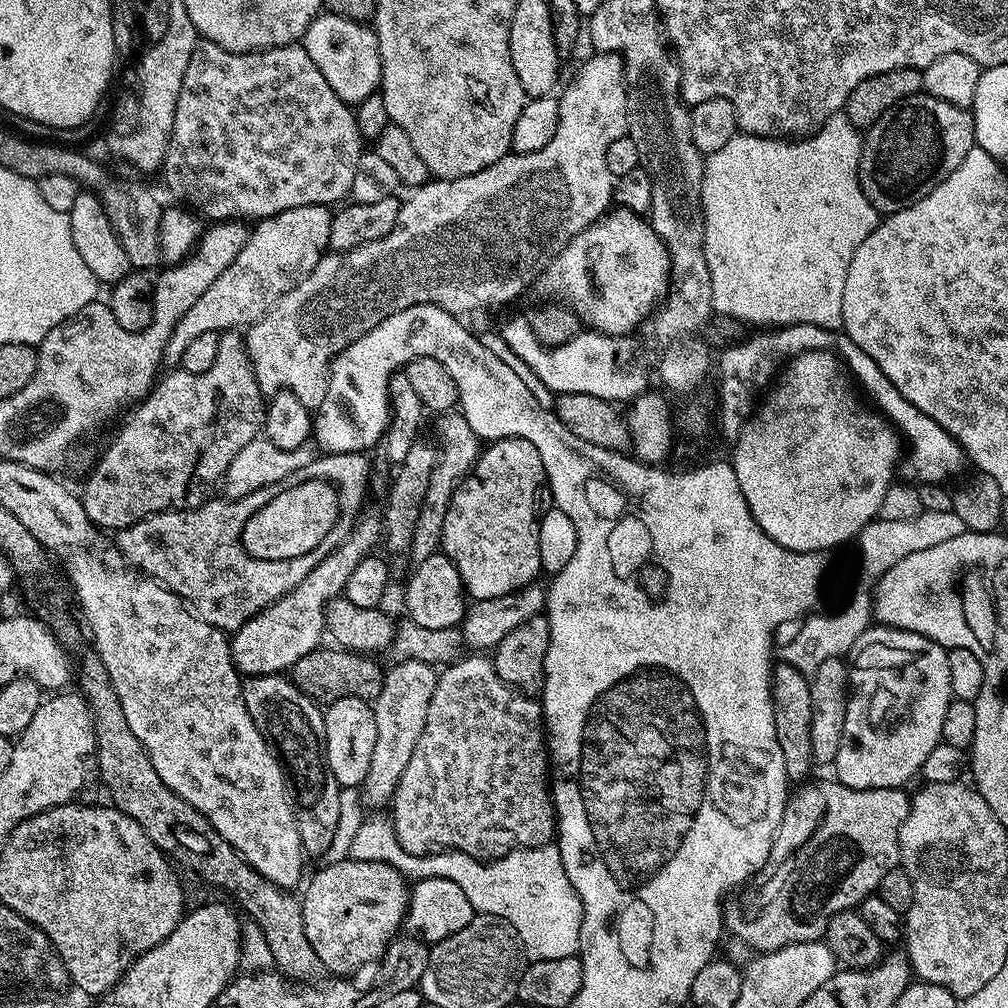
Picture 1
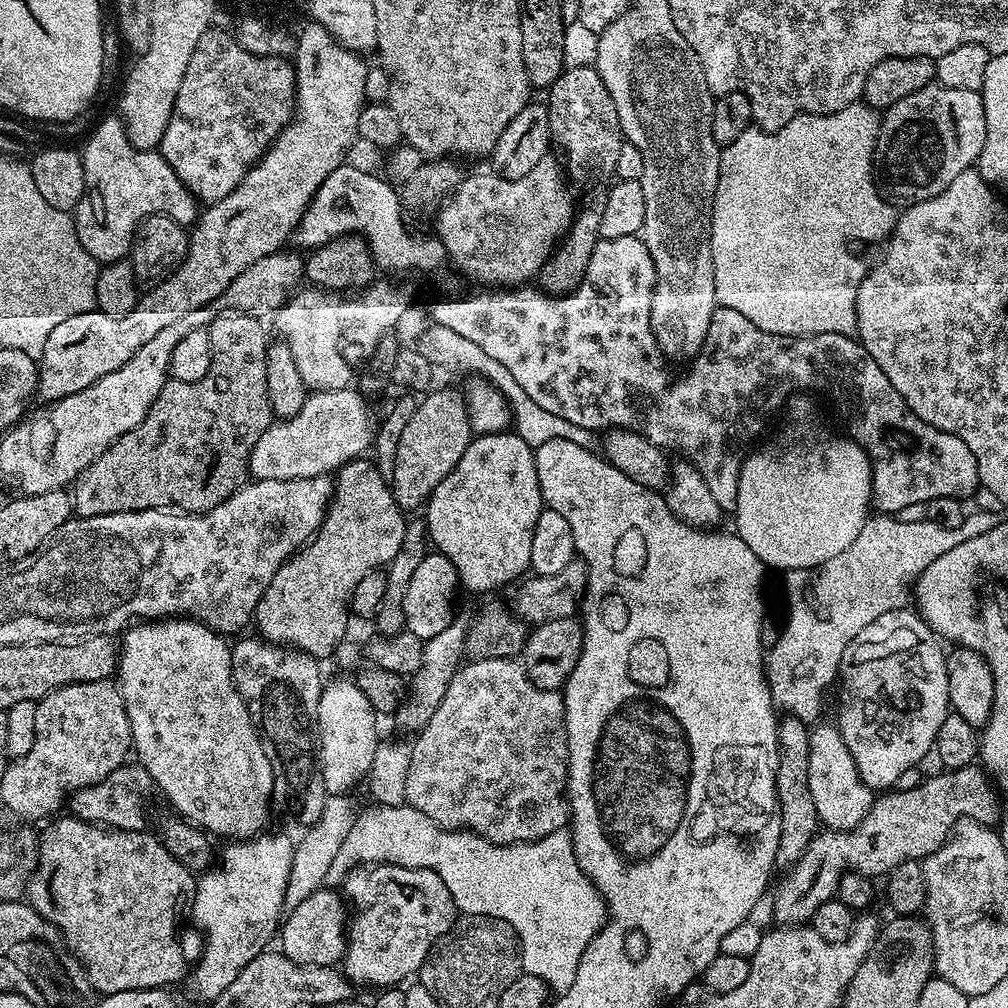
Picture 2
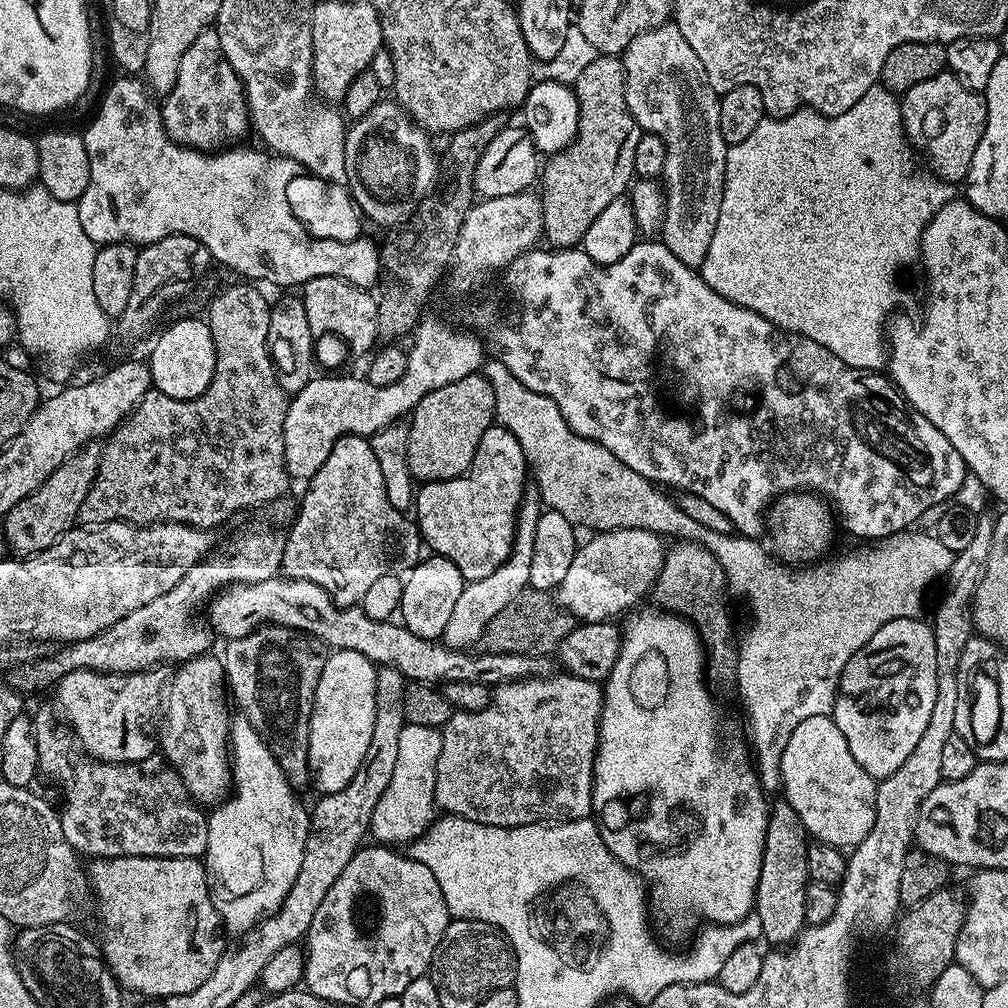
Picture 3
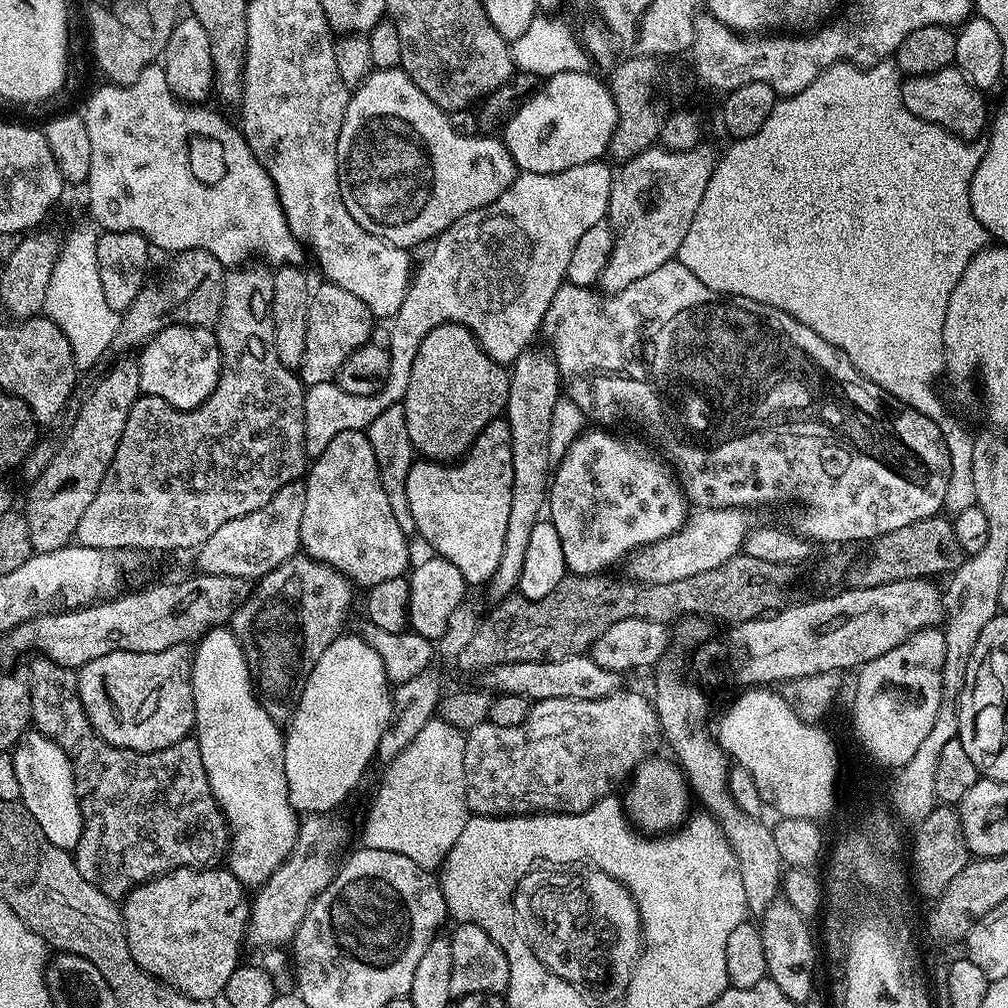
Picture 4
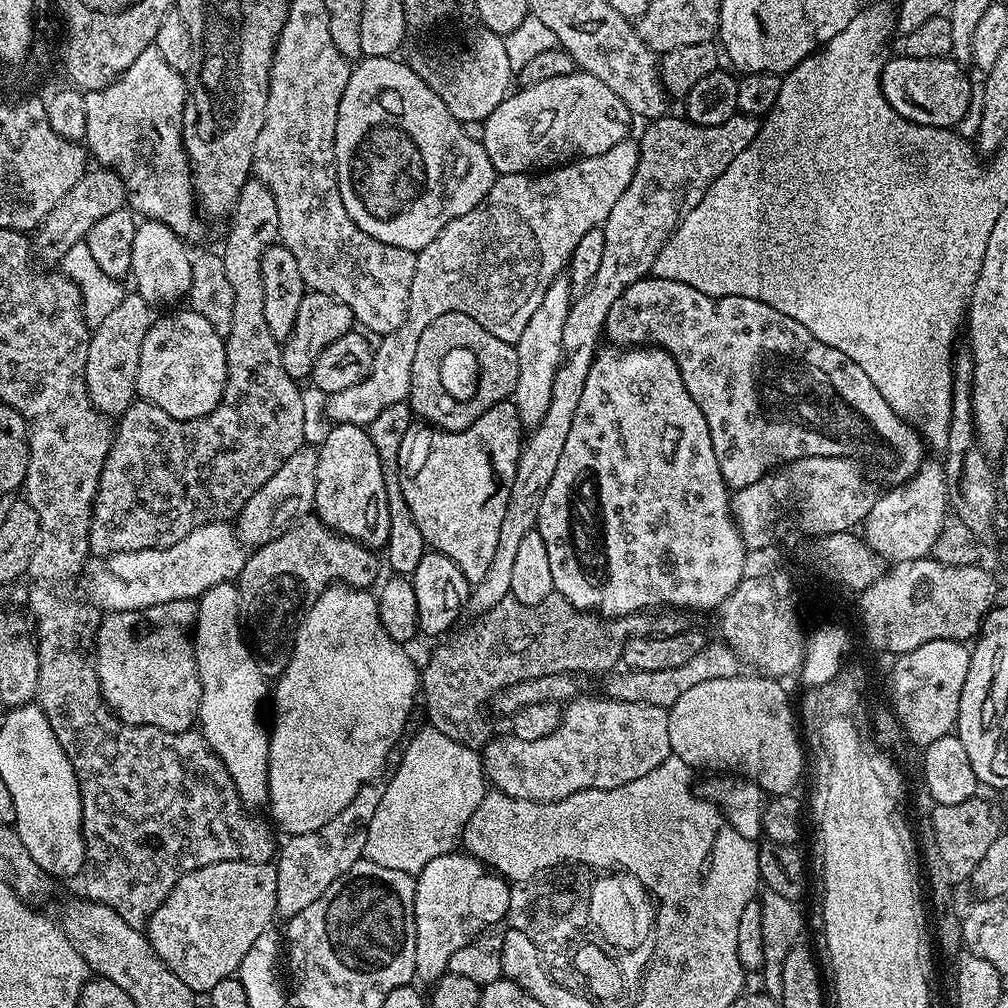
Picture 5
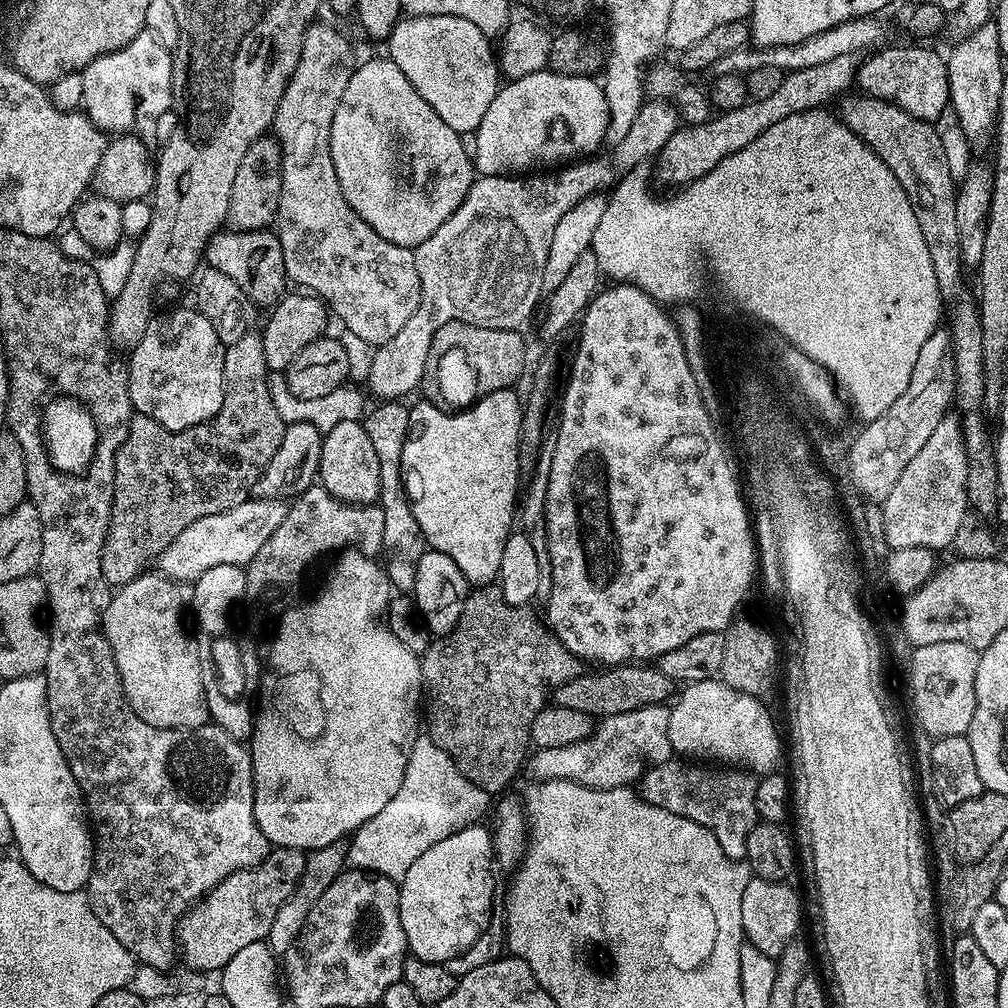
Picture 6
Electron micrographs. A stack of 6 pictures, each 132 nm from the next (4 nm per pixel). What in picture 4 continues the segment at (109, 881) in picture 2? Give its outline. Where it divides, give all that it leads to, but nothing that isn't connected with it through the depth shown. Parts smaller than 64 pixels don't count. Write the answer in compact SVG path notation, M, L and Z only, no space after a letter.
M227 867L179 868L166 876L155 876L129 892L122 900L124 933L134 962L154 978L177 988L195 1000L223 997L230 974L241 967L240 951L246 948L250 896Z

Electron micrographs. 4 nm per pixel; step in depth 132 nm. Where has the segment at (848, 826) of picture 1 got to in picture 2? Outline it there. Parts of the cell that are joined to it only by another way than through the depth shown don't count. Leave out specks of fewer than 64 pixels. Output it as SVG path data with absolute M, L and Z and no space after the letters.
M969 766L967 768L953 768L951 770L940 770L937 776L929 775L921 784L913 788L901 788L899 790L888 790L883 794L877 795L869 812L856 826L848 831L831 831L820 830L817 831L816 837L810 842L810 846L806 846L806 850L802 854L802 858L798 858L798 862L793 864L791 869L783 873L784 876L780 880L780 885L776 888L776 894L772 898L772 916L776 919L775 923L780 926L804 926L809 923L814 914L814 910L818 910L818 906L822 906L822 902L833 899L836 894L836 887L838 882L843 878L845 872L860 872L863 876L871 876L873 878L883 877L894 866L898 866L907 860L923 861L925 856L929 856L934 850L938 850L952 835L956 824L962 820L977 820L980 824L987 824L989 826L997 823L998 817L1002 811L1001 801L998 799L997 789L994 787L989 775L980 766Z

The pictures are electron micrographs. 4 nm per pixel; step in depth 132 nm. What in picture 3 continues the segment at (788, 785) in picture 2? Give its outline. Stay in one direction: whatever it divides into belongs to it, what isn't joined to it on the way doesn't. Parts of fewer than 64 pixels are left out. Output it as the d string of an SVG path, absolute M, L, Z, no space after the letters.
M784 798L771 805L764 839L762 870L756 887L754 915L762 922L762 937L772 946L787 946L806 927L806 890L809 886L806 854L810 835Z

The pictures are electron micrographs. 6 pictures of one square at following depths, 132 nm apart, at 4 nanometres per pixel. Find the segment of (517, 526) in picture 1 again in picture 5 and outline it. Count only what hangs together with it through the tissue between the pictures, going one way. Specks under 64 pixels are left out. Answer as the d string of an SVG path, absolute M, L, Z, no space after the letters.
M511 399L498 402L486 410L466 430L445 432L442 428L420 426L402 442L400 451L400 485L402 498L422 530L425 545L431 551L441 552L458 570L462 570L469 585L482 582L494 549L498 547L498 529L502 526L502 514L506 514L506 498L510 498L510 486L514 486L514 470L518 470L520 446L524 443L526 426Z

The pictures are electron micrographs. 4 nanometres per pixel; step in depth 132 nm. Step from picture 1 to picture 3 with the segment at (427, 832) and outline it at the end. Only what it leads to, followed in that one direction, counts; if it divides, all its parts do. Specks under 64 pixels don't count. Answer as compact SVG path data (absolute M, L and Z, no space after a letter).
M553 674L497 684L484 710L453 711L440 733L442 754L438 754L434 782L437 809L450 816L503 828L589 819L593 815L592 775L596 747L600 741L600 711L603 705L604 694L597 681Z

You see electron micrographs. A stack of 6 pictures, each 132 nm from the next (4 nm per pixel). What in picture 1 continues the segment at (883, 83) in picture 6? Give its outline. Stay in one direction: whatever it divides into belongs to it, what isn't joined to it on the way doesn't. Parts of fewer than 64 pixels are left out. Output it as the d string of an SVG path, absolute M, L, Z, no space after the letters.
M927 94L907 96L899 102L878 122L874 122L872 128L867 129L860 145L860 185L862 194L881 214L891 214L926 198L934 186L938 186L962 163L962 158L970 154L970 150L976 147L976 135L974 134L974 122L971 111L967 108L959 108L950 102L942 102L938 98Z

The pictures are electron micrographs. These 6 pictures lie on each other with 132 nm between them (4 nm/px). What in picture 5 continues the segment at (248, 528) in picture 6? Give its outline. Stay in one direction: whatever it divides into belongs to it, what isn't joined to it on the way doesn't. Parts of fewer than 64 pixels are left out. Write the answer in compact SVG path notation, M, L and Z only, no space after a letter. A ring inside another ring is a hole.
M228 522L198 526L174 546L137 552L114 552L89 567L87 599L101 613L143 612L155 604L175 600L195 601L210 586L235 581L249 558L246 546ZM92 568L92 569L91 569Z

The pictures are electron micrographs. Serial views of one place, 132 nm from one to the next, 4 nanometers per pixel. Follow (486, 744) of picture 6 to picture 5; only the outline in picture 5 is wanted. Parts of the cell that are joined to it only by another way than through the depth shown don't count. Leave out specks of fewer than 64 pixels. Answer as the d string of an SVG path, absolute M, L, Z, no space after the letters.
M511 594L502 602L498 602L498 606L490 606L490 610L481 612L471 617L472 621L461 630L457 631L449 644L444 644L432 657L428 660L428 665L423 665L422 668L422 700L424 696L424 712L428 715L427 723L431 727L436 728L442 734L446 734L446 738L454 738L454 742L458 742L467 748L475 748L477 750L483 749L484 745L489 740L493 739L494 732L488 725L489 713L483 712L483 708L489 707L492 696L498 690L502 690L506 686L514 686L516 682L526 682L530 678L542 678L542 674L558 674L559 672L571 672L573 674L581 674L580 672L600 672L599 674L607 674L621 663L624 655L624 648L628 645L630 640L635 636L673 636L679 632L685 631L686 624L684 624L685 613L680 610L660 610L653 614L651 611L645 610L642 612L635 612L629 616L618 616L615 618L605 618L597 616L590 612L580 612L570 602L566 602L566 598L558 595L550 595L542 598L542 602L538 602L538 606L526 606L522 602L518 602Z

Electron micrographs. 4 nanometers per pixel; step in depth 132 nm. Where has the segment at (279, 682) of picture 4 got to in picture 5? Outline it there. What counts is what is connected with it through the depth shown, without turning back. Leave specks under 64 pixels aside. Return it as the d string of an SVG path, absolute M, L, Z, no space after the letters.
M318 518L299 520L291 530L282 534L282 538L274 538L274 542L266 542L261 548L255 549L238 577L240 631L243 632L248 647L252 649L252 657L258 662L261 674L265 678L279 678L284 673L292 657L292 643L296 640L298 617L313 600L324 593L325 588L339 582L350 588L371 589L371 584L375 585L381 579L380 564L382 568L381 557L373 549L357 544L355 540L342 536L339 532L333 532Z

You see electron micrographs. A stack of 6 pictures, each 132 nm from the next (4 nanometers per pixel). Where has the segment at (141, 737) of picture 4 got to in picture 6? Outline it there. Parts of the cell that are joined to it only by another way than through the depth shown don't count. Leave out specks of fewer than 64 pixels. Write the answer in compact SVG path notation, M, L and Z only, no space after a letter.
M156 570L138 574L129 584L119 585L111 593L104 608L104 636L110 642L114 662L118 662L124 696L130 702L134 714L138 714L142 722L150 722L150 726L155 728L201 728L210 720L208 699L202 682L202 649L196 645L195 638L184 625L184 611L191 608L192 584L171 580L169 576Z

